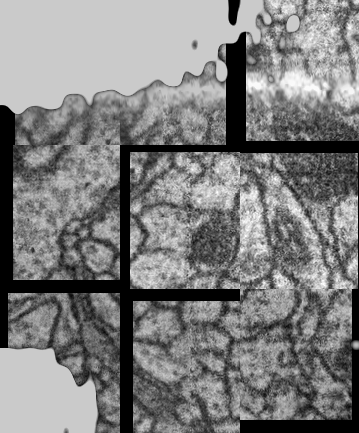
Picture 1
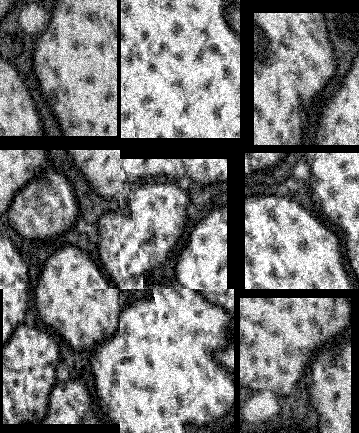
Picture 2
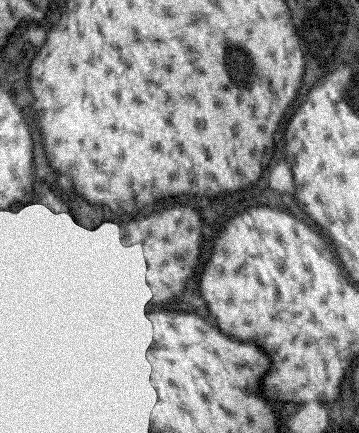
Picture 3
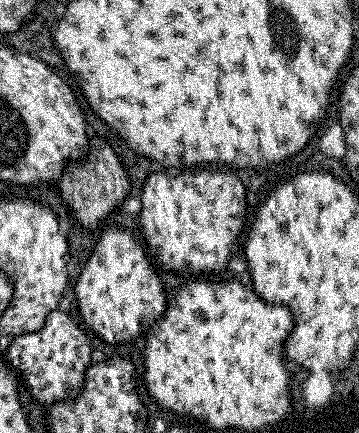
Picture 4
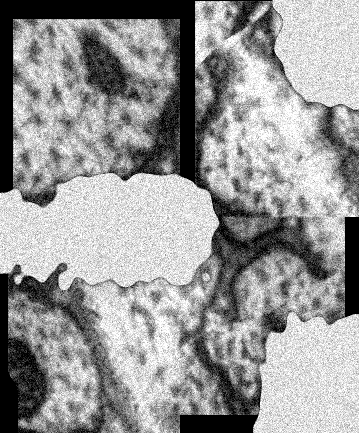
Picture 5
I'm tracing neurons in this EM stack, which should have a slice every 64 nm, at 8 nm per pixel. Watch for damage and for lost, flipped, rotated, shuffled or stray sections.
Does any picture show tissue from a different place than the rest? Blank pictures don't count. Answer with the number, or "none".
1

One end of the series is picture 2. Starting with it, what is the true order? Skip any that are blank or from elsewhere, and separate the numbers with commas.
2, 3, 4, 5

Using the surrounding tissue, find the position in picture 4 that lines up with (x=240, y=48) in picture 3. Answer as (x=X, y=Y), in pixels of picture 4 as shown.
(x=276, y=3)

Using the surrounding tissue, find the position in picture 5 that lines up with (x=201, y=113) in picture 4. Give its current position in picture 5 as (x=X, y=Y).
(x=17, y=141)

